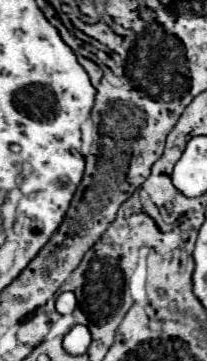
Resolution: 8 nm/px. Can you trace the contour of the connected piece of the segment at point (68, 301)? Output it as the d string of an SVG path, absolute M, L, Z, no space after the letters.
M61 293L59 297L57 297L57 311L59 313L73 313L73 309L75 309L75 295L73 293Z

